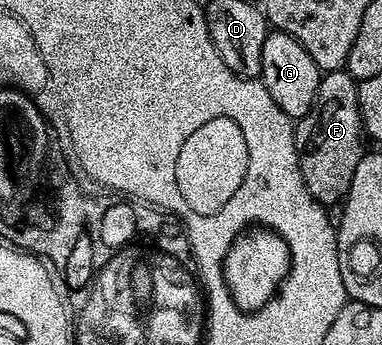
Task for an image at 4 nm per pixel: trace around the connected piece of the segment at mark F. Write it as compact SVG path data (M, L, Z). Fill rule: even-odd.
M344 69L325 72L318 83L310 111L299 118L295 130L296 150L300 153L298 163L310 195L322 206L343 202L350 191L350 179L354 179L358 159L362 159L366 152L366 134L358 107L356 78Z

